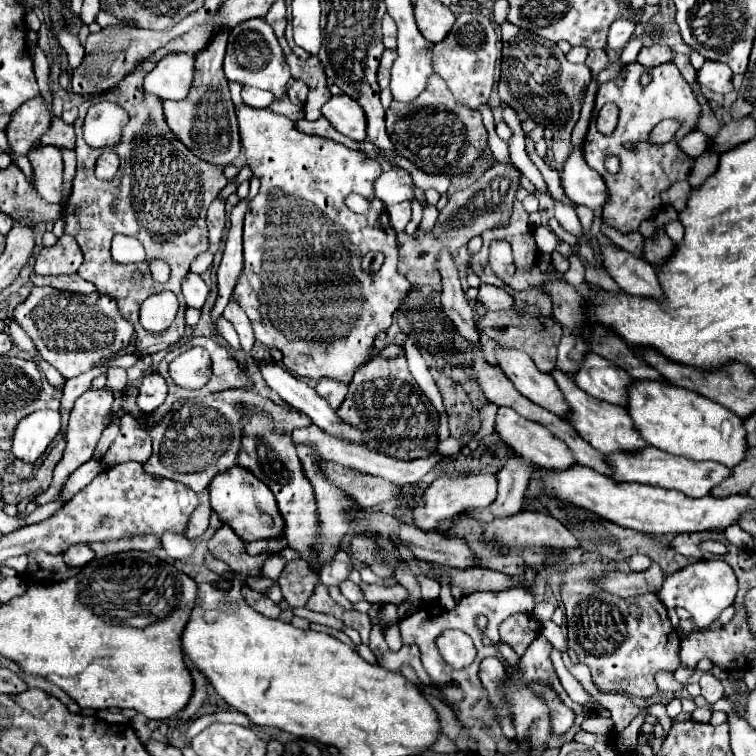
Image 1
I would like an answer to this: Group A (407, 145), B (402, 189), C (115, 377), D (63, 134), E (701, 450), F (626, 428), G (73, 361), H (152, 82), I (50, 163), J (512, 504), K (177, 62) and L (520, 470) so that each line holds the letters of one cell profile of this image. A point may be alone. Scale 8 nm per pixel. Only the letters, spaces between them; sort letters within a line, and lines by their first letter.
A
B
C
D
E
F
G
H K
I
J L

